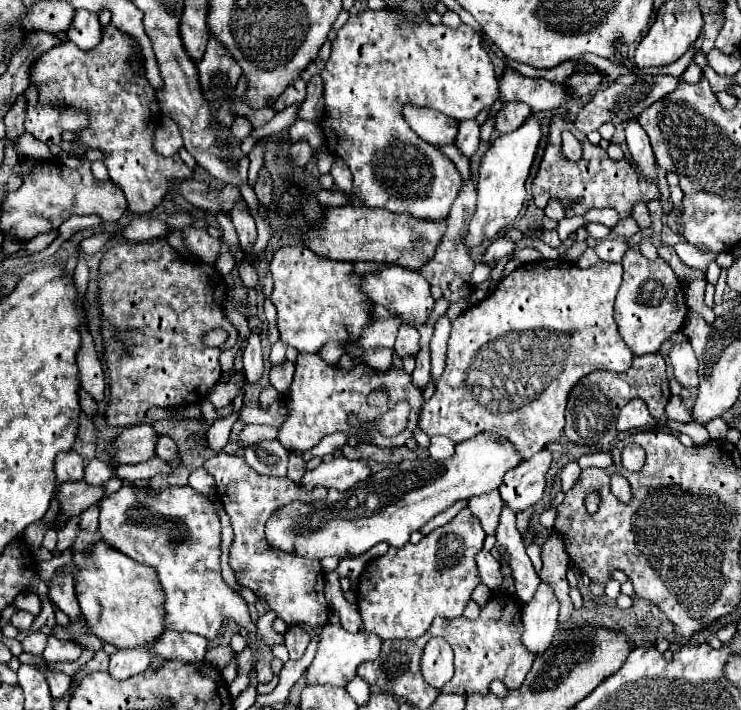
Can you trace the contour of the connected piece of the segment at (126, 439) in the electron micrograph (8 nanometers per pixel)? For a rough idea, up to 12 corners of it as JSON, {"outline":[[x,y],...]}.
{"outline":[[149,424],[129,426],[107,446],[117,466],[155,456],[157,432]]}

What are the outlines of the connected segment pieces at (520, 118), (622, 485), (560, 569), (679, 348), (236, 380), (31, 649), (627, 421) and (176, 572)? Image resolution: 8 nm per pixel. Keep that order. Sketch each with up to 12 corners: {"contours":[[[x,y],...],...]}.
{"contours":[[[507,102],[497,112],[495,128],[513,132],[529,118],[529,106]],[[622,476],[611,478],[611,491],[621,502],[629,502],[631,487]],[[553,530],[541,546],[541,580],[559,598],[559,620],[573,612],[565,578],[569,554],[565,540]],[[677,342],[669,352],[675,378],[695,388],[697,358],[689,342]],[[243,374],[217,384],[209,392],[215,408],[223,408],[235,400],[243,386]],[[33,632],[23,640],[23,652],[41,656],[47,636]],[[639,398],[621,408],[617,430],[669,428],[655,420]],[[191,486],[99,502],[99,534],[157,570],[165,630],[249,632],[259,682],[271,646],[221,576],[221,524]]]}

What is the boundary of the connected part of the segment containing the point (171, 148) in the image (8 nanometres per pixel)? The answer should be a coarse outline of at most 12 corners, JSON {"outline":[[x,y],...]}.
{"outline":[[165,118],[155,130],[155,152],[173,156],[183,138],[177,124]]}

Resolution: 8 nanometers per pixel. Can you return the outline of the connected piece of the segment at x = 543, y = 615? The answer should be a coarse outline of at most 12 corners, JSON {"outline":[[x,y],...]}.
{"outline":[[539,584],[523,608],[523,644],[541,656],[557,632],[557,598]]}

